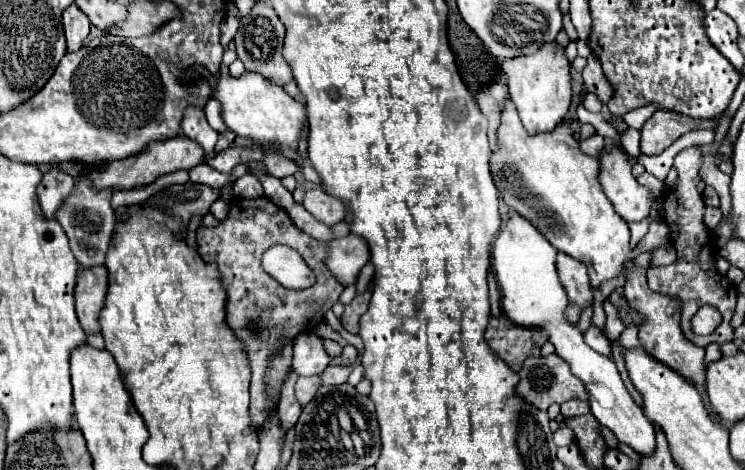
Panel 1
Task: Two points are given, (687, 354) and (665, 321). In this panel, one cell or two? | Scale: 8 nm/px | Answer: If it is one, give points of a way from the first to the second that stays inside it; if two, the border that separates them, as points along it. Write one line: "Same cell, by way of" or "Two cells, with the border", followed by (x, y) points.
Same cell, by way of (674, 339)

